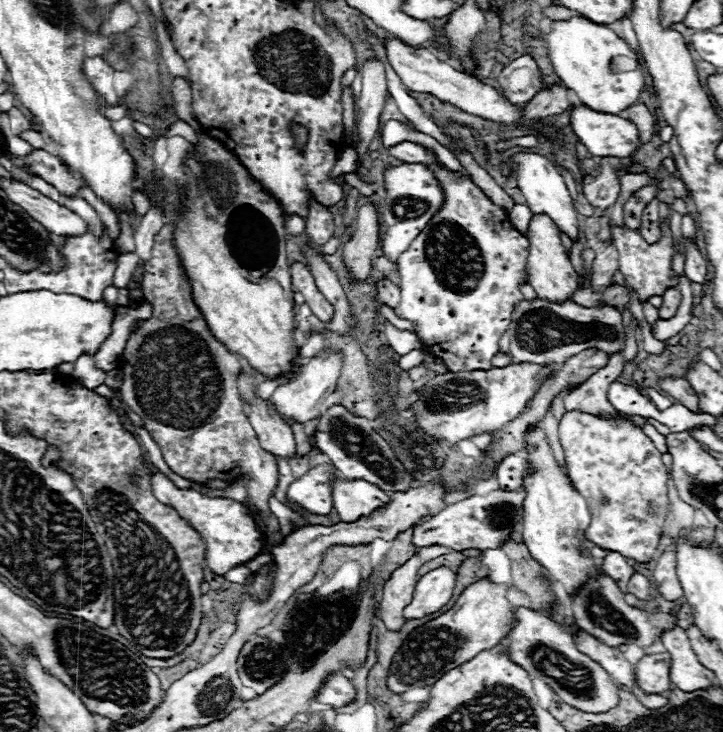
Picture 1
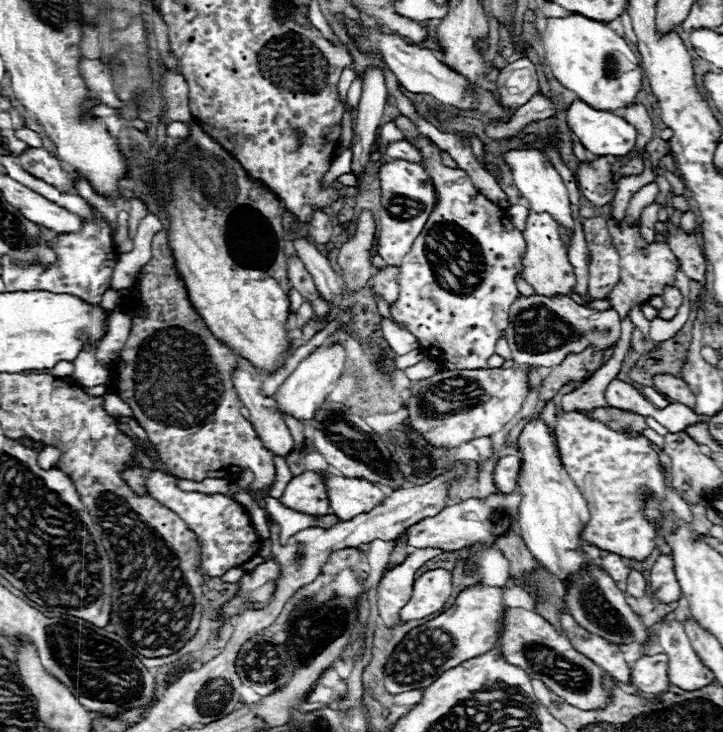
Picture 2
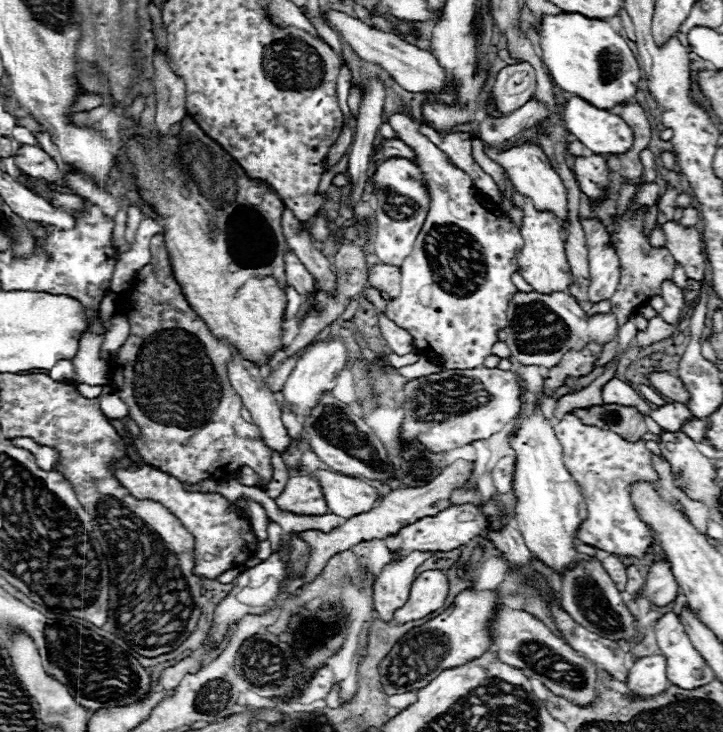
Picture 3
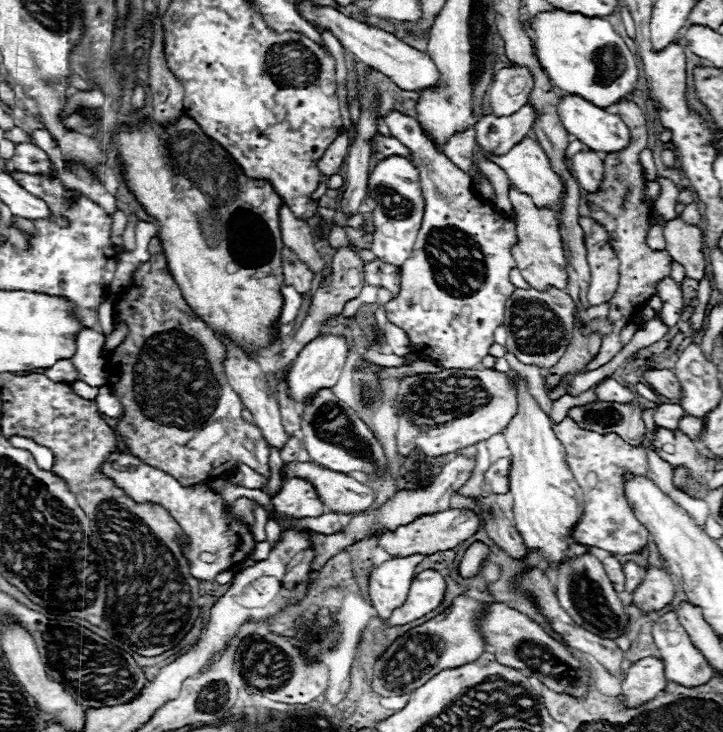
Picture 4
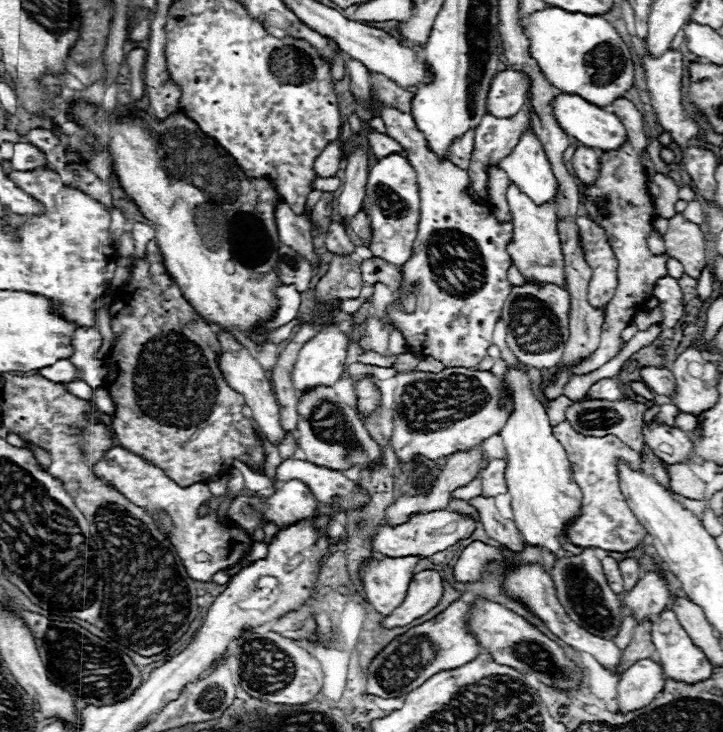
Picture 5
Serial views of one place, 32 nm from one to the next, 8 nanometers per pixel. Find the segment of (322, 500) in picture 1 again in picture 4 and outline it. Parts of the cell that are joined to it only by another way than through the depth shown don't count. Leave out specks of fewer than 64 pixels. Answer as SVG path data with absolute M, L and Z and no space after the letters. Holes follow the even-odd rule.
M304 478L286 480L278 496L272 498L272 504L280 516L304 518L324 514L324 502L320 500L312 482Z

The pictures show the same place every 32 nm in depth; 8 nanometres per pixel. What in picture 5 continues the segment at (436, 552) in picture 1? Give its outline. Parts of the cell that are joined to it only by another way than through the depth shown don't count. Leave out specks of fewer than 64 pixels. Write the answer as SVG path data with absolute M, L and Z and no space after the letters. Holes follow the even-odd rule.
M402 556L386 558L382 562L370 562L362 572L366 600L372 608L388 616L400 602L404 602L408 592L408 582L412 582L414 566L420 562L420 556Z

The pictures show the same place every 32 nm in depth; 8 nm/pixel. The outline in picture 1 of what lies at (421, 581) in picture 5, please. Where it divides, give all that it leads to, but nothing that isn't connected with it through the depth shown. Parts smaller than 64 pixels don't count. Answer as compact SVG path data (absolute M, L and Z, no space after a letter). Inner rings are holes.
M446 566L424 574L416 584L412 604L404 608L404 618L406 620L424 618L432 612L438 612L452 598L454 586L456 586L456 572Z

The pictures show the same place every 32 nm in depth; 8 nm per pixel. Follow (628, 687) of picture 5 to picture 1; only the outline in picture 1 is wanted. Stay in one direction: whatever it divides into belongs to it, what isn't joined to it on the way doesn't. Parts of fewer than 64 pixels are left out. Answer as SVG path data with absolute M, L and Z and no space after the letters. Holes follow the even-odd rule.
M650 654L638 660L636 682L648 694L662 694L670 690L670 654Z

